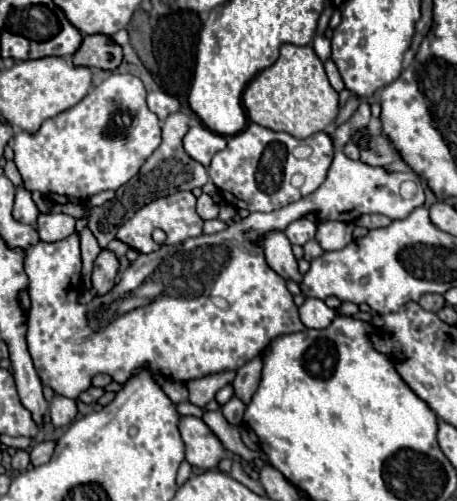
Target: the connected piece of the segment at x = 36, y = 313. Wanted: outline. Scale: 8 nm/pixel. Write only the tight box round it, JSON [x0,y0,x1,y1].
[25,150,425,398]

